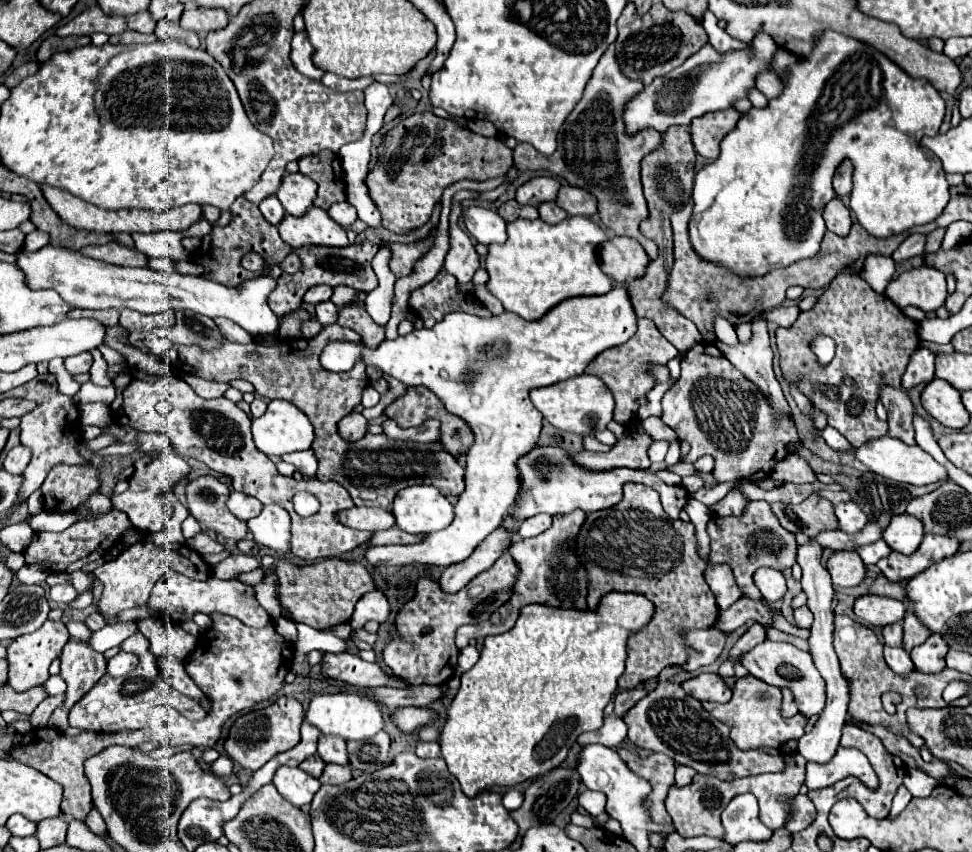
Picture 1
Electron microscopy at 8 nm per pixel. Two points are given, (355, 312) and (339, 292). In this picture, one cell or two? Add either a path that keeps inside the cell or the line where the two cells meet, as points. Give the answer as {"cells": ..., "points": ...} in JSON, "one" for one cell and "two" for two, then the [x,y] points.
{"cells":"two","points":[[339,308],[345,307],[346,305],[353,303],[355,301],[357,292]]}

